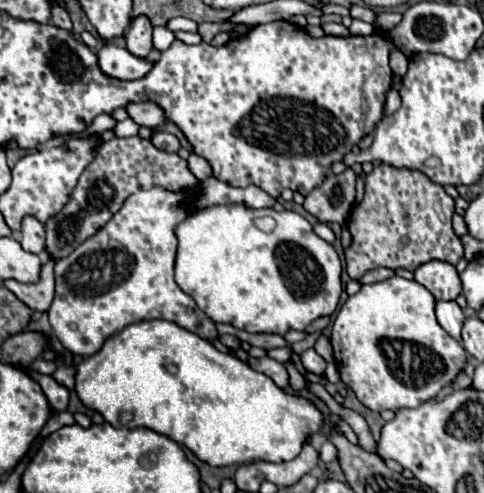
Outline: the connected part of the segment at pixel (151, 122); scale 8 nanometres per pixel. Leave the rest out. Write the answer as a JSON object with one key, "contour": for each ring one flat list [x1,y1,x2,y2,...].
{"contour":[[142,102,142,104,128,104,126,106,130,118,140,124,140,126,148,126,148,128,158,128,160,124,164,124,166,116,164,112,152,104,152,102]]}

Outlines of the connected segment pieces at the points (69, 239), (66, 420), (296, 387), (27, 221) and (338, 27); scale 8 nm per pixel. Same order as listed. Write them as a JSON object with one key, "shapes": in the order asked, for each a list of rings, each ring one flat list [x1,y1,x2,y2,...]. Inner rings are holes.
{"shapes":[[[132,136,102,142,94,160,86,166,82,178,78,180,70,202,46,222,46,252,56,260,68,256,76,246,94,236,120,210,122,202,136,188,162,186,168,190,180,190,194,188,196,182,198,180,188,170,186,160,182,160,178,154,168,154,154,148,150,140]],[[52,412,52,418,48,420,44,428,40,432,40,436,44,439,50,434,54,434,56,430,60,430,60,426,74,426,76,420,70,412]],[[286,362,286,370,288,370,288,374,290,374,290,386,292,386,292,390,294,390,294,392,298,392,298,394,304,394,306,384,304,384,302,374,294,368,294,364,292,364,292,362]],[[26,216,22,220,20,244,22,244,24,250,28,250,32,254,42,254,44,252,44,226,36,218]],[[326,23,321,24,322,29,324,30,325,35,334,35,346,37,350,35,349,29,345,27,342,23]]]}

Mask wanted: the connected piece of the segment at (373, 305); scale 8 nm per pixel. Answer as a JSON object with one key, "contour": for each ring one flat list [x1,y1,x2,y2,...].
{"contour":[[400,276,362,286,358,294,350,296,342,304,334,320,330,342,342,382,352,388,356,398,366,408,374,412,416,408,420,406,420,402,434,398,444,386,456,382,456,378,468,364,468,354,462,344,440,326,434,306,436,300,424,286,420,286,416,280,404,280]]}

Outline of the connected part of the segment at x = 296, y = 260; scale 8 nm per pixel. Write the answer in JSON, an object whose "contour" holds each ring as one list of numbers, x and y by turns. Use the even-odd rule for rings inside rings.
{"contour":[[214,206,214,208,204,208,194,212,192,216,188,216,184,222,180,222,176,226,176,236,178,236,178,256,176,256,176,284,194,298,194,302,198,304,198,308,208,314,214,322,218,324,230,324,238,330,246,330,246,332,264,332,264,334,286,334,288,330,304,330,308,324,312,324,316,318,322,316,332,316,340,304,340,294,342,294,342,280,340,280,340,272,342,272,342,264,340,258,334,250,332,244,324,242,322,238,318,238,314,234,312,224,302,218,296,212,290,210,282,210,282,212,274,212,272,208,262,208,262,210,252,210,252,208,244,208,244,206],[270,216,274,218,276,226,272,232,264,232,260,230,254,220]]}

